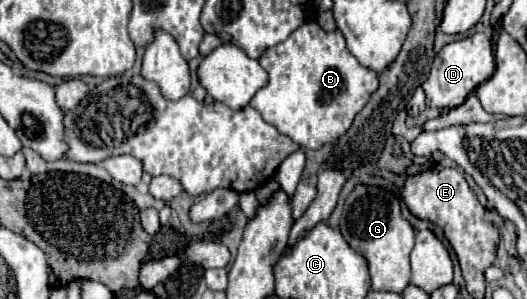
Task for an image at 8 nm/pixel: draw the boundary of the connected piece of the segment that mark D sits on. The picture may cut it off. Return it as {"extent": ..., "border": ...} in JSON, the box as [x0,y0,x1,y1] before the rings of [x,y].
{"extent":[423,32,495,108],"border":[[[475,32],[469,38],[445,44],[441,48],[441,52],[435,56],[431,72],[427,76],[427,80],[423,82],[423,90],[427,96],[427,108],[455,108],[461,102],[465,102],[465,98],[471,94],[473,88],[477,88],[481,82],[485,82],[495,70],[495,58],[493,58],[493,46],[491,46],[491,38],[485,32]]]}

